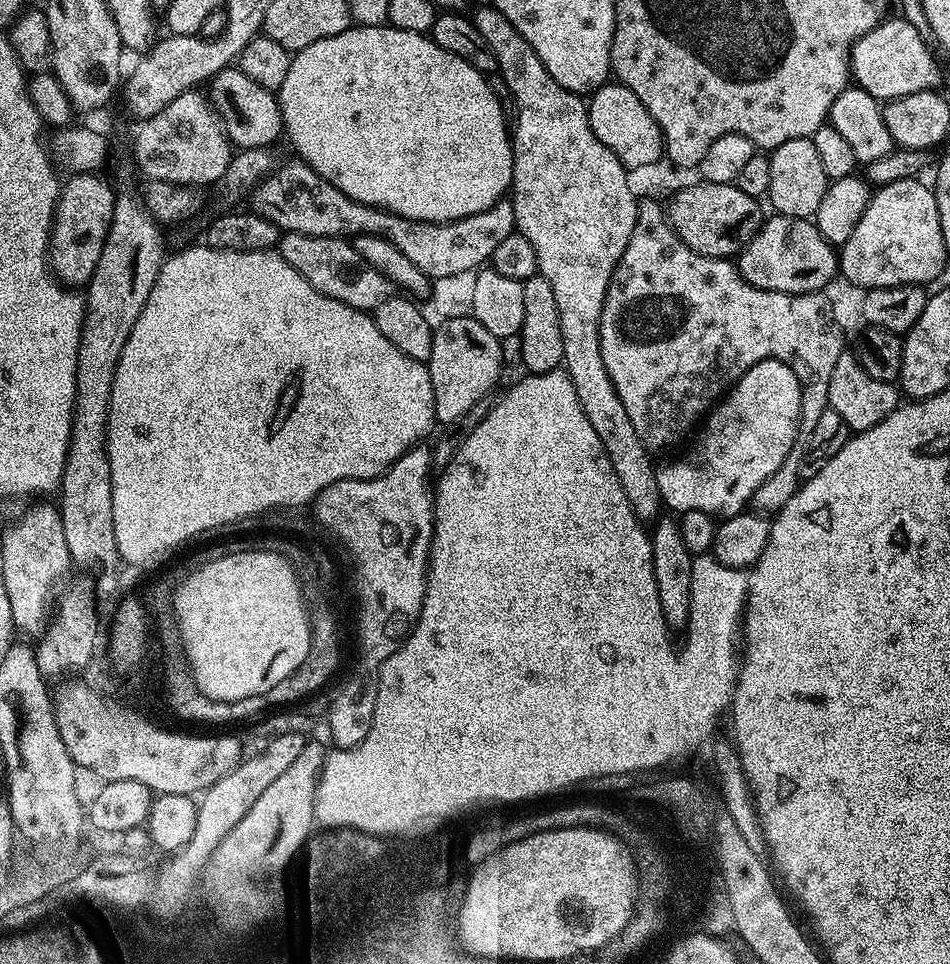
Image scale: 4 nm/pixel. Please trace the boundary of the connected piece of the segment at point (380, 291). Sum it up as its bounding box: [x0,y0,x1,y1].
[278,232,386,310]

